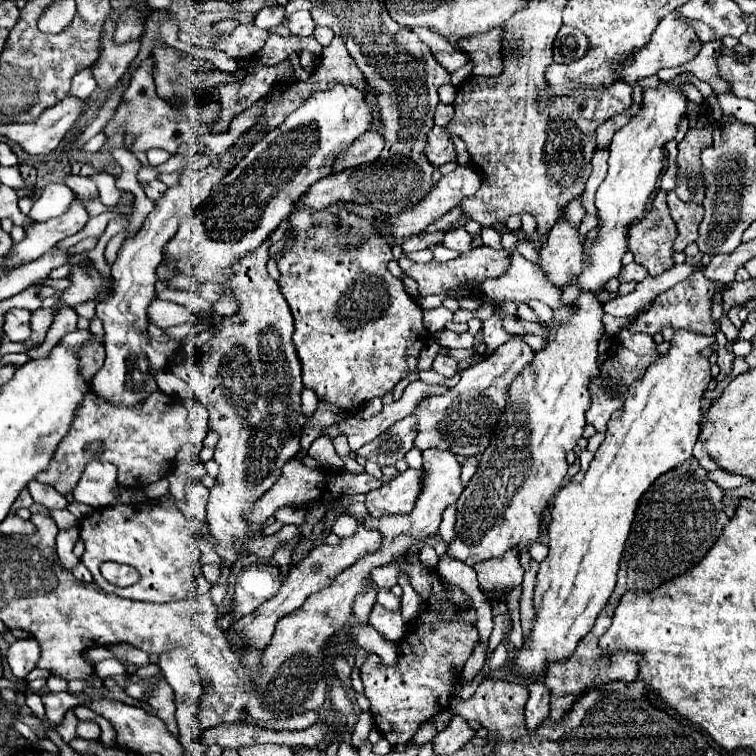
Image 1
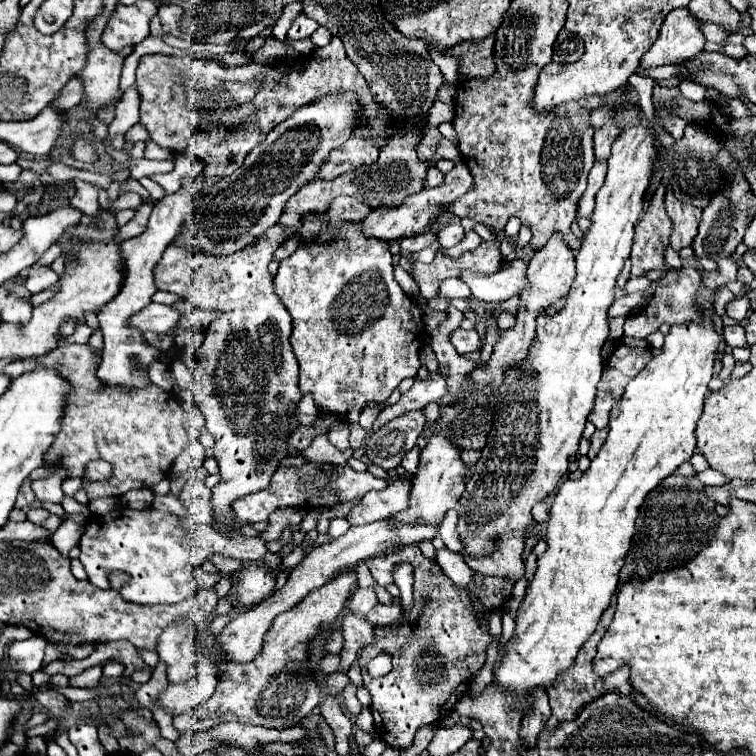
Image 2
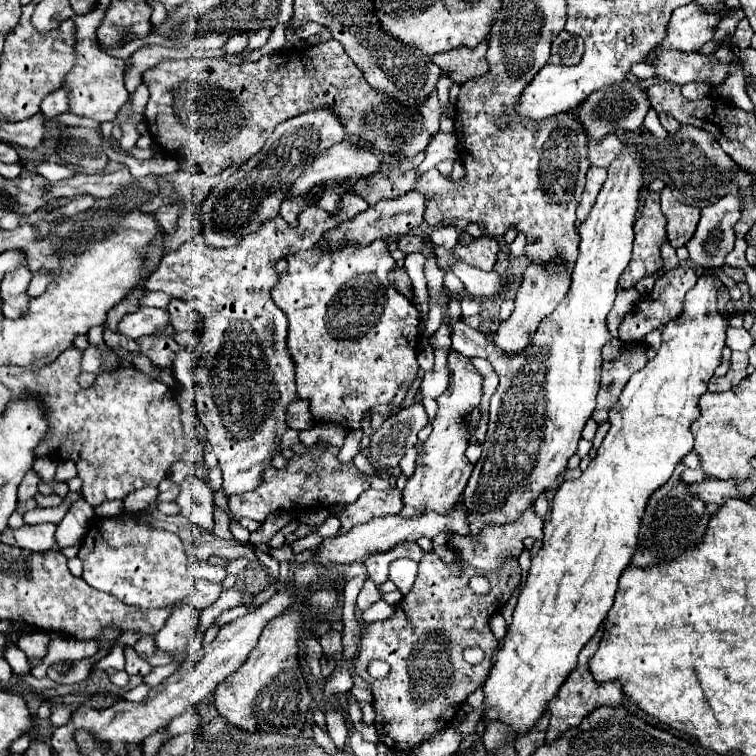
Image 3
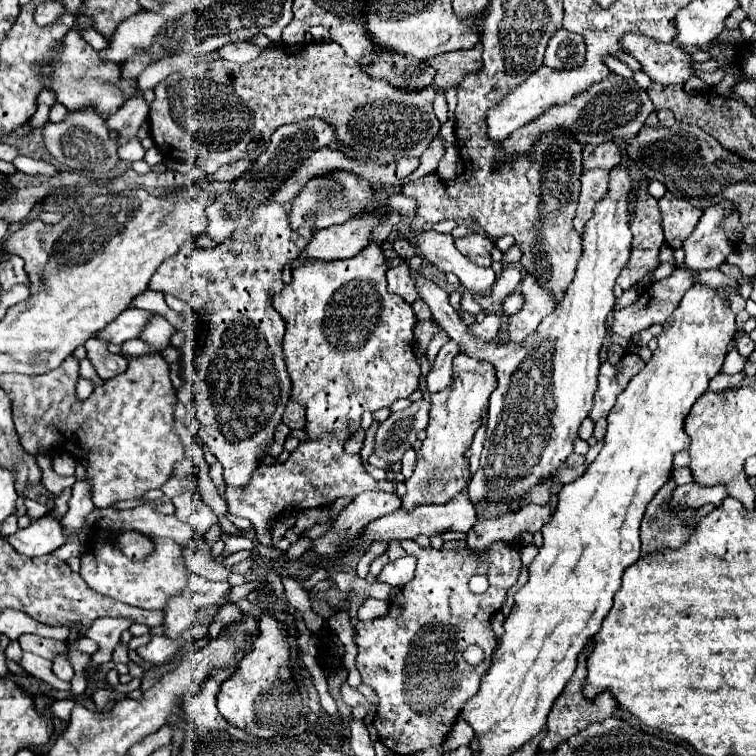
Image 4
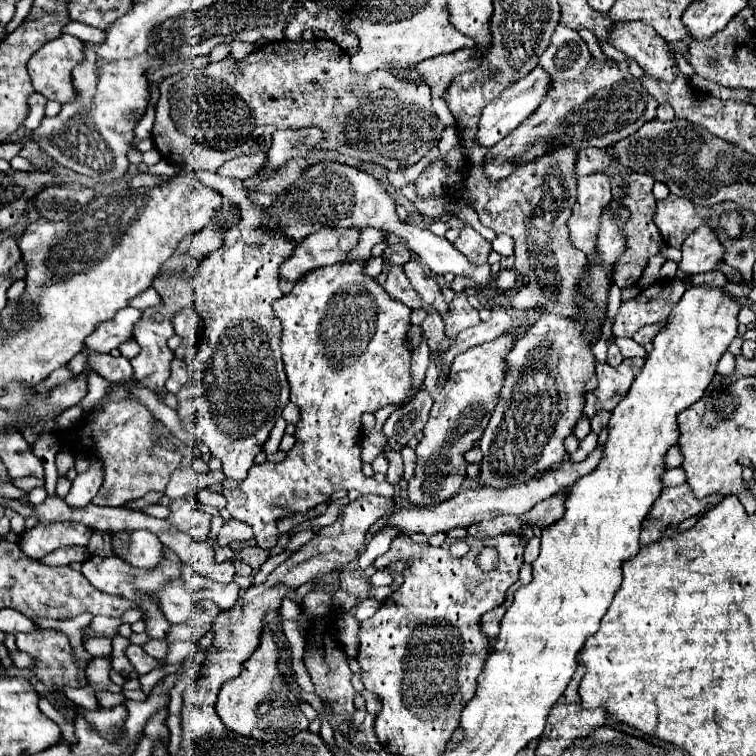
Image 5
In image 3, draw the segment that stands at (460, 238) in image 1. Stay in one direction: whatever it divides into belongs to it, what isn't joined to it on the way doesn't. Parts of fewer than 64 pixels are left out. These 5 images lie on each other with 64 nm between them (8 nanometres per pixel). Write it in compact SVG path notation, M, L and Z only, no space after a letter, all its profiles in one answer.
M448 224L448 226L440 226L440 228L434 228L428 238L430 238L430 244L432 246L444 246L444 248L454 248L458 244L458 226L454 224Z

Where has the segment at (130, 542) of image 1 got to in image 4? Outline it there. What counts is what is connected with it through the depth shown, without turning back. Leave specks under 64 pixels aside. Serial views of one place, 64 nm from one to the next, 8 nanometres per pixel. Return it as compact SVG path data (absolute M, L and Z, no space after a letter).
M110 528L96 530L92 540L88 542L86 552L80 556L80 576L92 590L146 610L162 610L172 596L186 592L190 570L184 558L184 550L176 540L150 536L154 546L152 552L144 560L132 560L118 548L116 538L118 532Z

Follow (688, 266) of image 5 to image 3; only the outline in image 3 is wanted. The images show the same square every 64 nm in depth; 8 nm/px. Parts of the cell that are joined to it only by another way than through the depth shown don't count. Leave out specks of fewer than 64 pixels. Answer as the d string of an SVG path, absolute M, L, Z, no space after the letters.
M734 190L732 194L720 198L718 202L702 208L702 218L698 222L696 234L690 238L690 242L686 246L694 266L710 268L710 266L722 266L724 264L724 256L734 248L734 242L736 242L734 226L740 220L740 206L742 206L742 202L744 202L744 198Z

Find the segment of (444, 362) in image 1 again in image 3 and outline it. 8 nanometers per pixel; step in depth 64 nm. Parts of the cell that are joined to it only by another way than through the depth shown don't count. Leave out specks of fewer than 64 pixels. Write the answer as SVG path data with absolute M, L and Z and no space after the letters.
M456 297L451 298L448 305L448 323L443 322L440 328L428 338L428 344L434 350L442 348L450 350L447 359L450 368L450 384L448 389L436 399L438 412L432 422L432 432L418 452L416 472L406 482L404 508L400 512L402 518L418 518L426 510L432 510L436 514L448 514L456 506L458 498L462 496L474 468L464 456L464 450L468 448L468 426L464 418L468 416L468 410L472 410L472 406L479 406L481 402L483 376L476 372L470 358L458 354L451 348L449 323L461 318L460 300Z

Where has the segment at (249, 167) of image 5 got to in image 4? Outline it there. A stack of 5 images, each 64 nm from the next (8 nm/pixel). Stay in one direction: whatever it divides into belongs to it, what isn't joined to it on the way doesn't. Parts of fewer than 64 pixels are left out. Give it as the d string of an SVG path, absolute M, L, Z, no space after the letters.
M238 160L238 162L232 162L232 164L224 166L224 168L220 168L220 170L214 174L214 178L216 178L216 180L222 180L222 182L232 182L240 172L248 170L248 164L252 164L252 160Z

